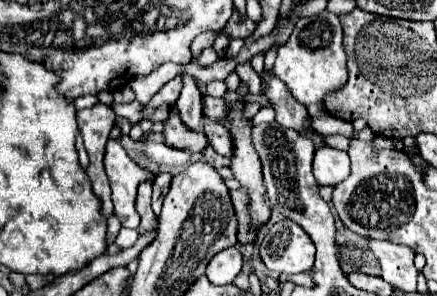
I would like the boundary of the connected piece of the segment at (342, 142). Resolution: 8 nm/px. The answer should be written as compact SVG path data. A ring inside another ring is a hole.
M318 134L318 136L322 138L322 142L326 146L334 146L334 148L340 148L340 150L348 150L348 146L350 146L350 138L340 136L340 134L336 134L336 136L322 136L322 134Z

